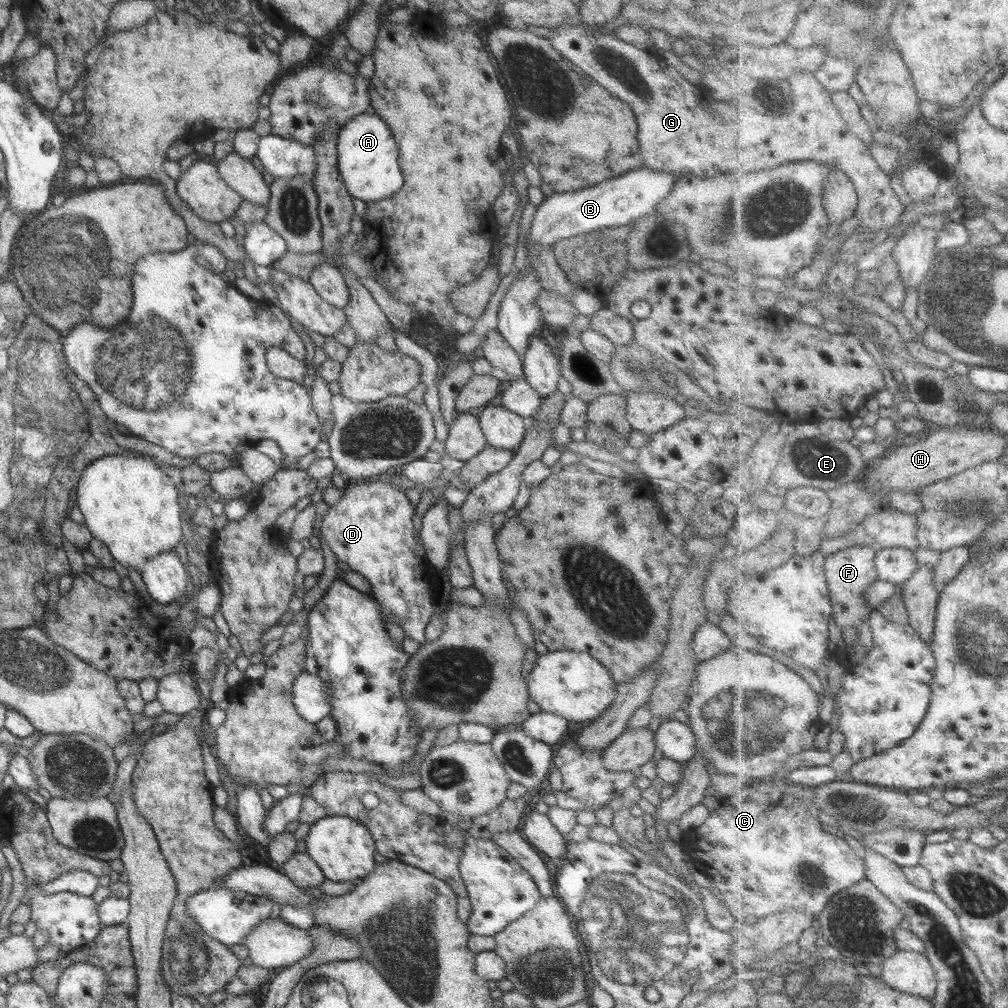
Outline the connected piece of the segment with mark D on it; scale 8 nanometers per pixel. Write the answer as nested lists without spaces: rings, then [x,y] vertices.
[[[416,459],[401,468],[373,480],[349,481],[346,487],[346,494],[338,503],[328,506],[325,515],[322,516],[322,525],[320,532],[322,540],[330,546],[330,550],[334,552],[337,560],[346,562],[350,570],[359,572],[366,578],[372,588],[370,596],[374,602],[378,604],[380,616],[384,623],[387,622],[388,615],[392,615],[393,619],[400,622],[400,628],[405,632],[405,636],[414,640],[421,645],[426,643],[424,630],[431,621],[433,616],[433,604],[438,604],[446,595],[442,595],[440,569],[432,566],[428,560],[422,560],[415,555],[417,549],[417,540],[415,537],[416,528],[412,525],[412,516],[415,513],[415,506],[406,497],[404,491],[392,487],[390,480],[396,475],[404,475],[412,480],[414,474],[448,474],[446,469],[439,462],[430,462],[425,459]]]

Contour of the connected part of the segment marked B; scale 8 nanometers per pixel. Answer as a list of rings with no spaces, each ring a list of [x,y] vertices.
[[[640,168],[626,172],[592,187],[565,193],[553,193],[537,206],[529,229],[528,239],[534,241],[534,249],[551,247],[560,240],[588,234],[602,228],[626,226],[636,219],[652,215],[655,208],[672,192],[676,178],[668,172],[652,172],[650,168]]]

